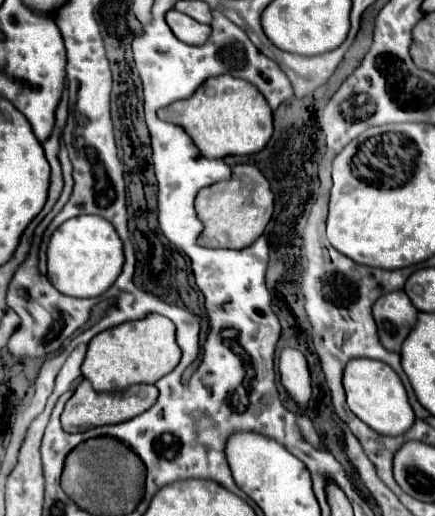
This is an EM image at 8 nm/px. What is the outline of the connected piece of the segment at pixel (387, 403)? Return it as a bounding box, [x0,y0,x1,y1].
[343,359,415,435]

